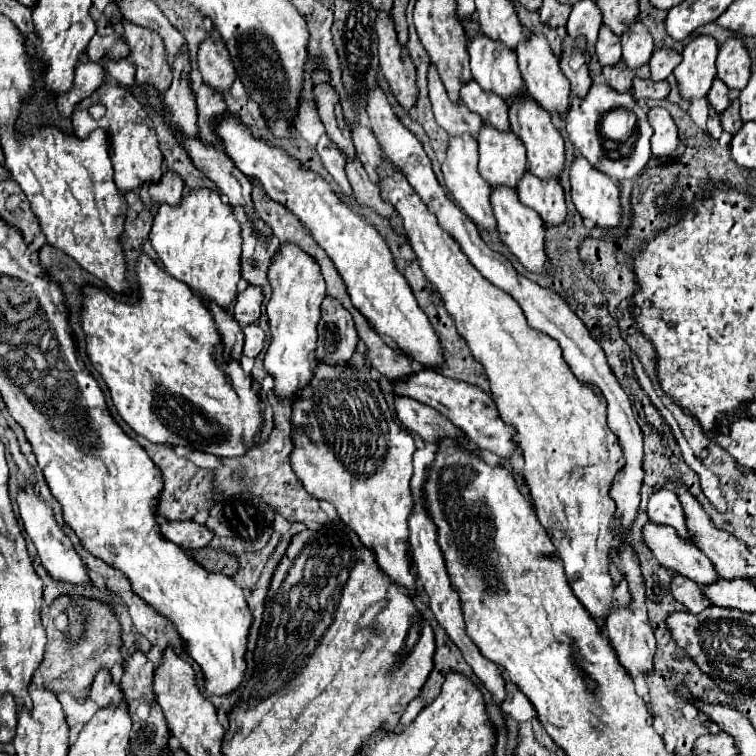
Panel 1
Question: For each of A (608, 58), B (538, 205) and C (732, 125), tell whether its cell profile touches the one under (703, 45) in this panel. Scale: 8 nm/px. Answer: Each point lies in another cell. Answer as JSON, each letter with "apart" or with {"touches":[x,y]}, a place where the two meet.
{"A":"apart","B":"apart","C":"apart"}

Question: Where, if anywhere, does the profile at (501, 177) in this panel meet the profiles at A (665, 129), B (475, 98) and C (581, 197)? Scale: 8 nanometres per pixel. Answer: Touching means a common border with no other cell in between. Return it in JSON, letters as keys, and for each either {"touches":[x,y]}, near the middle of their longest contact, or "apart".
{"A":"apart","B":{"touches":[496,128]},"C":"apart"}

